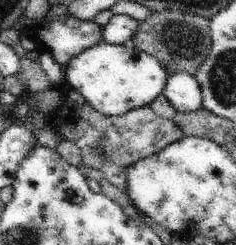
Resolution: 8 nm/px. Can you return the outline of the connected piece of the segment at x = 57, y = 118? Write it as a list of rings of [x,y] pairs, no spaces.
[[[63,90],[62,106],[50,114],[45,130],[52,130],[80,147],[83,164],[104,174],[104,178],[122,192],[127,190],[125,170],[135,162],[163,151],[185,134],[174,119],[163,119],[150,105],[132,109],[123,115],[109,117],[94,110],[80,94]]]

